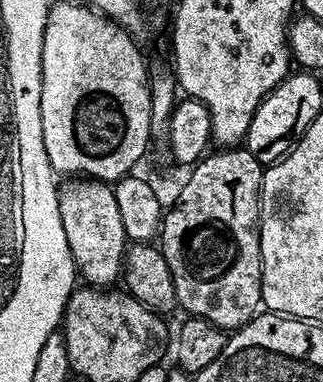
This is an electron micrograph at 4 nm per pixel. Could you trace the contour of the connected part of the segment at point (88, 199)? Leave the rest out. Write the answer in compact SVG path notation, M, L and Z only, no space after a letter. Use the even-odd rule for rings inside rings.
M73 178L59 188L59 218L63 218L63 230L67 233L67 246L71 246L73 265L80 279L89 286L113 286L123 272L127 241L123 221L119 219L118 203L108 183L88 178Z

